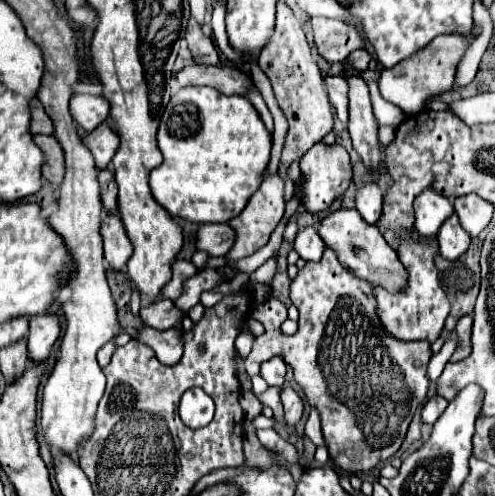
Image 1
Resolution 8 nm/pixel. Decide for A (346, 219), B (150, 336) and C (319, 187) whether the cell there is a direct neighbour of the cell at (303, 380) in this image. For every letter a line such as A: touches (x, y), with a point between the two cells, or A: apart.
A: touches (347, 268)
B: apart
C: apart

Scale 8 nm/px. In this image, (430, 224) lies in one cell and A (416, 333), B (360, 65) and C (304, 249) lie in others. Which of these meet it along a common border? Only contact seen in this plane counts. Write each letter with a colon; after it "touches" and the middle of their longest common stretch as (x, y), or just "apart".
A: touches (422, 235)
B: apart
C: apart

